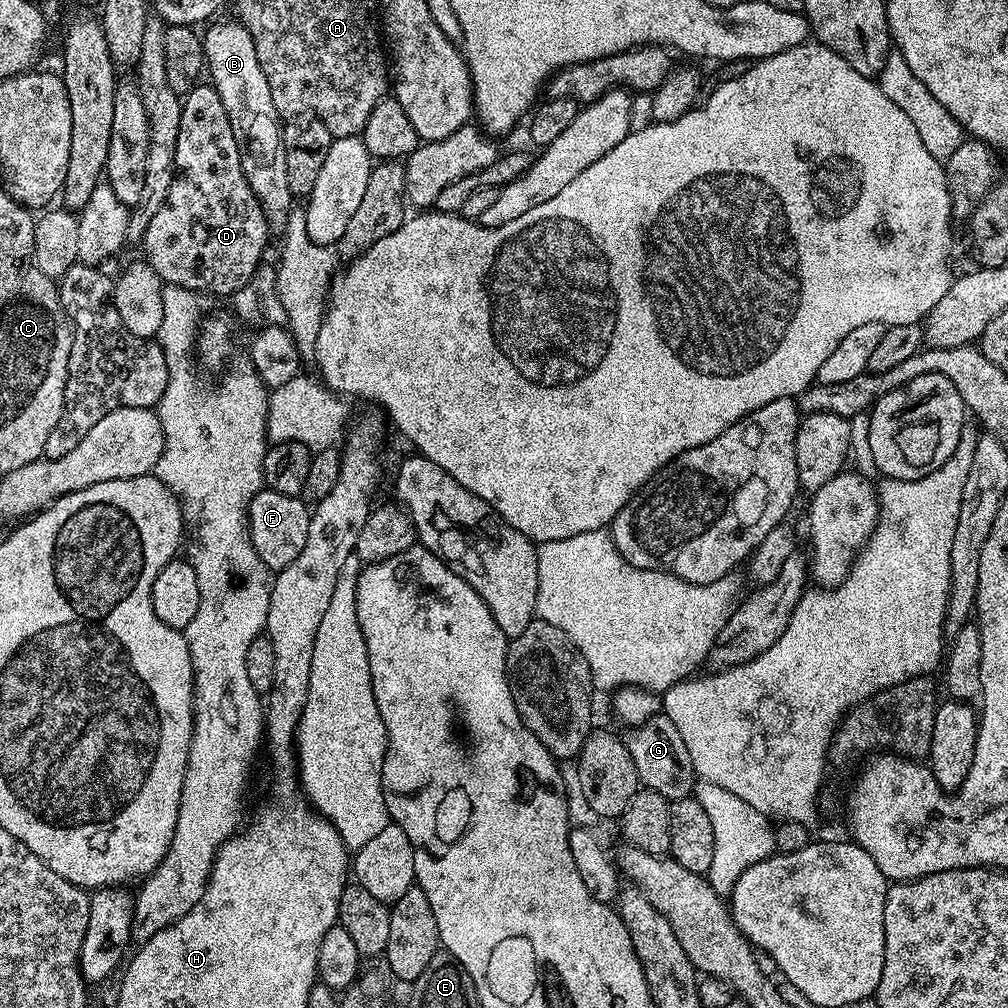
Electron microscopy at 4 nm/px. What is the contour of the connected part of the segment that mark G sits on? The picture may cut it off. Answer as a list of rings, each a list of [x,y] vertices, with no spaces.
[[[663,714],[651,716],[645,724],[633,727],[626,743],[630,750],[630,758],[634,758],[634,766],[638,770],[638,778],[643,787],[662,794],[669,802],[681,800],[693,795],[696,787],[697,775],[690,762],[690,753],[682,743],[674,722]]]

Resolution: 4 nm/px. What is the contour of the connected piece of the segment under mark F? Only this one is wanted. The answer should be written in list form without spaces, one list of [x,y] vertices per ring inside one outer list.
[[[269,487],[252,495],[252,501],[248,503],[248,537],[269,573],[282,571],[298,558],[298,554],[302,554],[306,534],[310,534],[311,517],[309,505],[300,496],[278,494]]]

